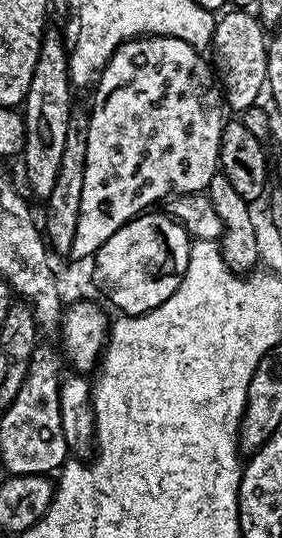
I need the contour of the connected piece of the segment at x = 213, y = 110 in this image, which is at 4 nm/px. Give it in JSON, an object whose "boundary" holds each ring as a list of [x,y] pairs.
{"boundary":[[[139,36],[118,44],[117,48],[104,61],[105,69],[97,80],[97,89],[93,92],[93,113],[87,116],[87,162],[83,170],[83,198],[79,202],[79,218],[77,226],[82,237],[94,232],[98,238],[105,238],[119,230],[124,224],[144,213],[153,206],[156,200],[162,202],[183,192],[205,192],[211,178],[219,172],[219,146],[221,145],[221,129],[227,123],[227,112],[223,107],[222,89],[211,67],[210,61],[200,51],[192,48],[187,42],[171,36]]]}

